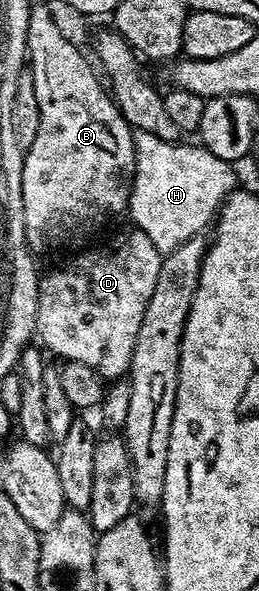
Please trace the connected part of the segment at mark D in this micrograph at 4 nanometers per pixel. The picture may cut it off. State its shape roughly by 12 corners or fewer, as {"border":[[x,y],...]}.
{"border":[[141,229],[45,272],[35,336],[131,370],[162,260]]}

